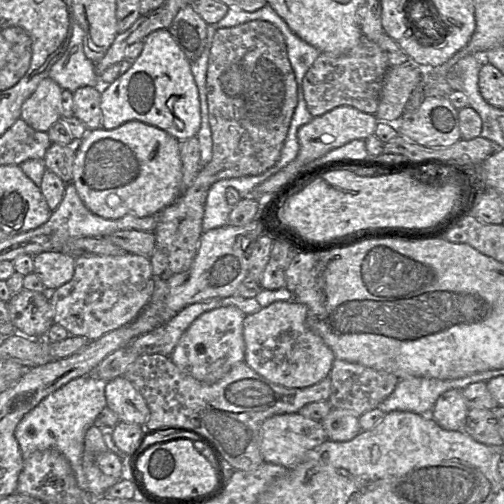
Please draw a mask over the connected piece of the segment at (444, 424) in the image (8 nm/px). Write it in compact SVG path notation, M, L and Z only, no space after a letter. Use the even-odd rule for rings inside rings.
M451 389L437 399L430 416L441 428L462 431L469 407L460 389Z

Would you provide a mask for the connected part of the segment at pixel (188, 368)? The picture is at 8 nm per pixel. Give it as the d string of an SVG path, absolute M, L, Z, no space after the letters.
M235 306L220 307L201 314L184 332L169 357L181 371L195 379L208 384L217 382L235 364L245 361L243 322L246 316Z

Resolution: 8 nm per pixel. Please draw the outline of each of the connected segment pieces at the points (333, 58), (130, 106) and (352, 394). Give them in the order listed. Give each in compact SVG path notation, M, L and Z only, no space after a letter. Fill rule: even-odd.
M363 35L359 43L346 53L321 53L303 78L303 93L308 111L313 117L318 117L346 105L364 113L375 114L388 68L384 52Z
M168 29L153 31L143 42L144 48L130 69L111 84L101 86L101 128L111 130L127 121L138 120L164 130L179 141L196 136L201 125L201 110L199 91L191 70L192 62L179 48ZM177 120L184 123L183 129L177 129Z
M336 358L329 377L331 379L331 395L328 401L332 409L352 411L359 417L376 409L383 400L390 396L400 381L394 374Z

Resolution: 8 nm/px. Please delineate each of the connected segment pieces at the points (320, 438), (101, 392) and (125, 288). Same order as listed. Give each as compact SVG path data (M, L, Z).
M299 413L275 415L261 426L260 451L266 463L294 468L305 458L306 454L328 440L326 431L320 421L315 421Z
M90 375L71 380L46 396L27 413L15 429L15 438L24 458L35 451L57 450L69 461L78 486L87 492L82 457L87 430L95 425L100 412L107 406L105 387L108 381Z
M124 252L119 255L76 257L72 279L48 292L48 296L54 308L55 324L64 327L69 336L95 341L132 322L149 303L153 290L149 257Z

